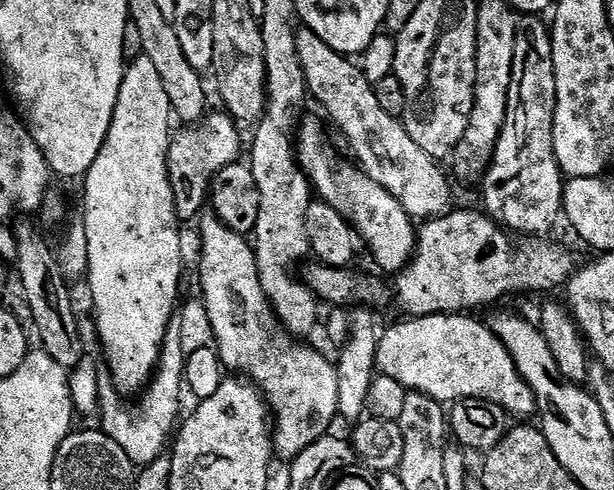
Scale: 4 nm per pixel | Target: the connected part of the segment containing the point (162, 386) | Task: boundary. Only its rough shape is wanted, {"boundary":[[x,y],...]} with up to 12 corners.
{"boundary":[[181,323],[167,326],[140,402],[127,408],[99,376],[101,431],[143,468],[178,424],[187,356]]}

